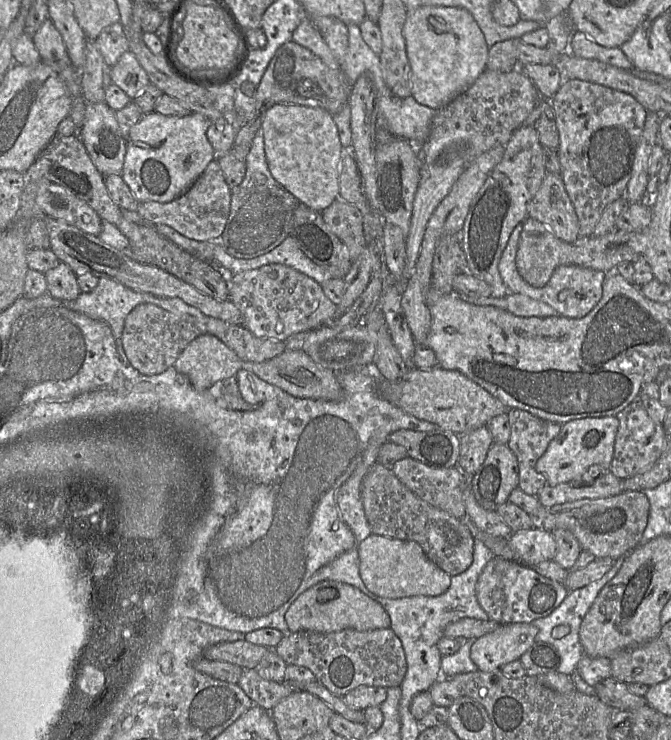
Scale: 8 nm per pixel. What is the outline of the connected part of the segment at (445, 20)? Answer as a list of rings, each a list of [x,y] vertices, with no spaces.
[[[420,6],[407,13],[403,36],[411,71],[411,97],[431,109],[439,110],[464,93],[486,69],[489,47],[464,8]]]

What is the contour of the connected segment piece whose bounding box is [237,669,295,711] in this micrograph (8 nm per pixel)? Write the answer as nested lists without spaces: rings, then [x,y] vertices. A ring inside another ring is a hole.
[[[244,669],[237,684],[254,704],[267,711],[271,711],[281,700],[295,692],[284,683],[262,678],[256,669]]]

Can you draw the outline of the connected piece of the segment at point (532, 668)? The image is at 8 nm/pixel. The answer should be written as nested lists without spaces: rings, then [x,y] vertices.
[[[536,641],[519,659],[530,676],[554,672],[560,664],[558,650],[549,643]]]

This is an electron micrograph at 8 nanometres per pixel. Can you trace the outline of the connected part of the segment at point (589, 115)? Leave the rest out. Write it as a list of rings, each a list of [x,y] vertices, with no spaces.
[[[564,79],[550,103],[559,134],[558,157],[565,188],[579,220],[580,239],[589,238],[608,205],[625,195],[647,111],[629,94],[578,79]]]

